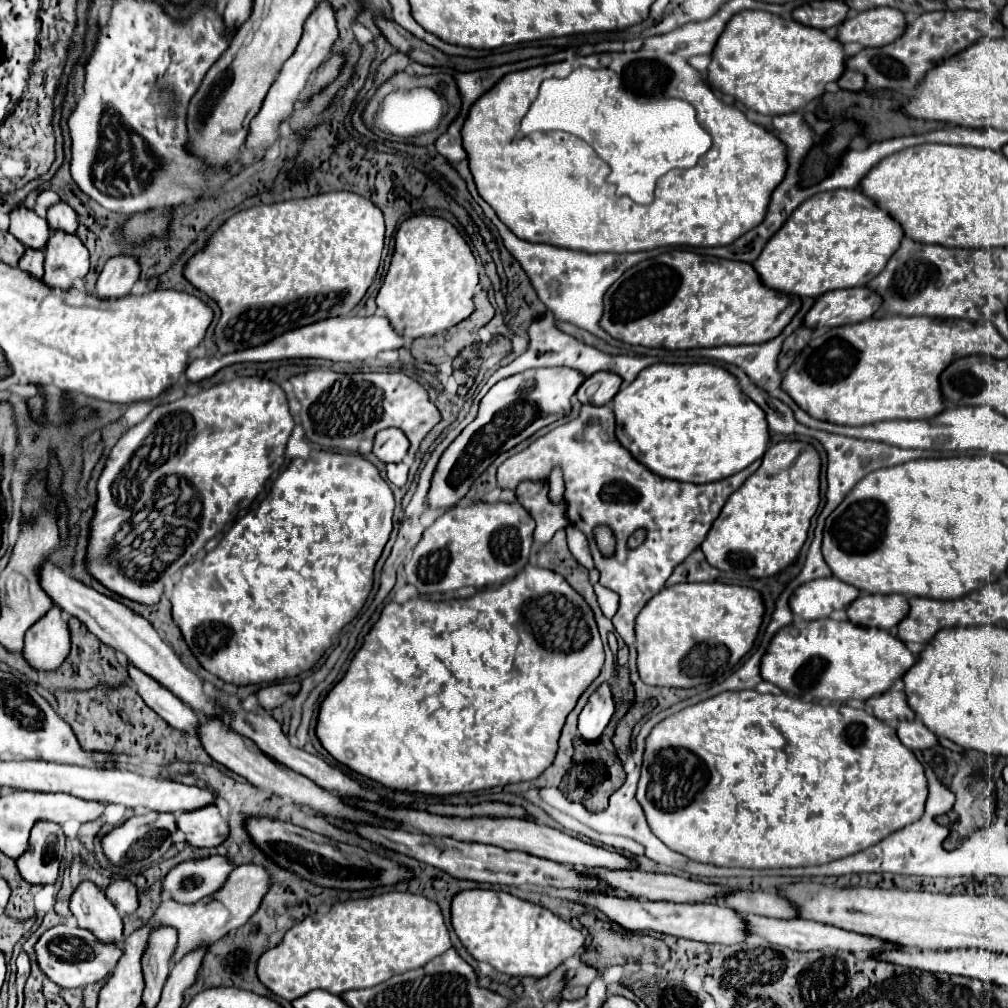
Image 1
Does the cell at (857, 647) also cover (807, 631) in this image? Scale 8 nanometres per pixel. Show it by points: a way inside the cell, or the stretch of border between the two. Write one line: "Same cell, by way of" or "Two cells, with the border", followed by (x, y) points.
Same cell, by way of (854, 643), (843, 649), (823, 645)

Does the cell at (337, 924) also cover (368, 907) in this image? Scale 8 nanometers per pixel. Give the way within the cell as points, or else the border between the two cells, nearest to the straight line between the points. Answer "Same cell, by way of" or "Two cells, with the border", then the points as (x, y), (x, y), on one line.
Same cell, by way of (339, 924)

